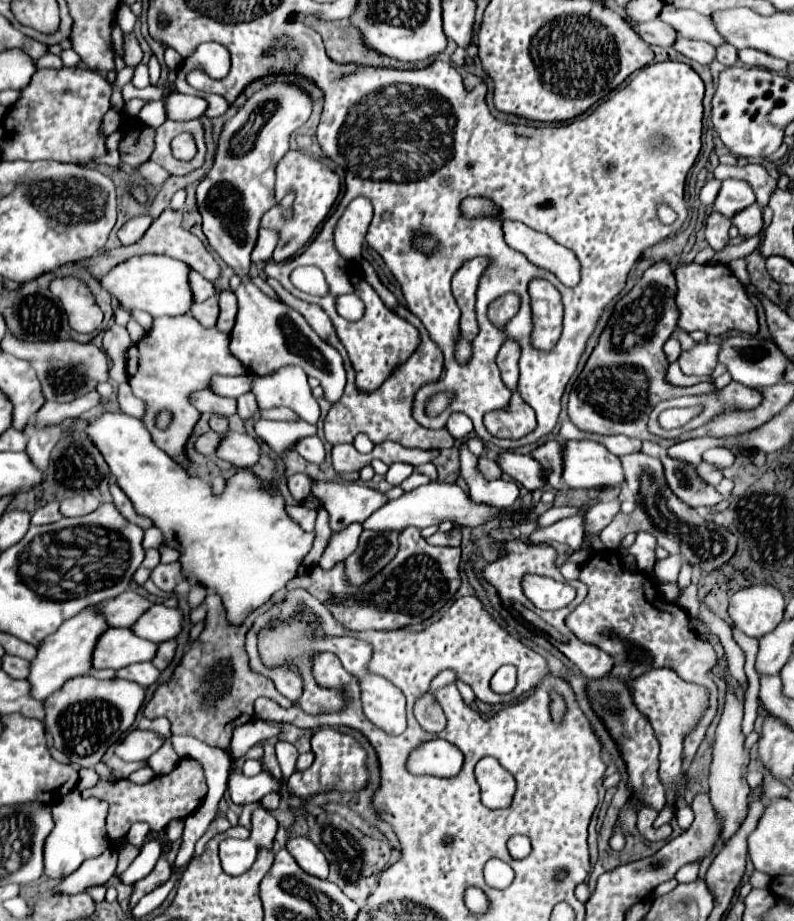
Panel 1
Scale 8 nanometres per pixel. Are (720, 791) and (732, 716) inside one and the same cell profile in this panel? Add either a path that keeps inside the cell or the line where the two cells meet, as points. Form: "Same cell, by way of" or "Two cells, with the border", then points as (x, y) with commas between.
Same cell, by way of (726, 754)

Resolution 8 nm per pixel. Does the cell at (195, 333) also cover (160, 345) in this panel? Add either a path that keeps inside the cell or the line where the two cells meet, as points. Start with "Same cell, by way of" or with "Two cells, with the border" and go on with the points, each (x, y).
Same cell, by way of (178, 332)

